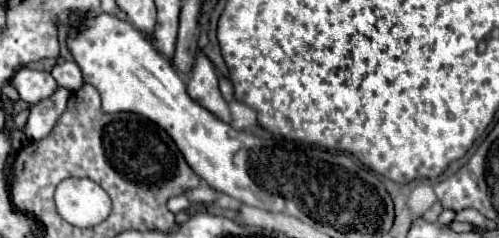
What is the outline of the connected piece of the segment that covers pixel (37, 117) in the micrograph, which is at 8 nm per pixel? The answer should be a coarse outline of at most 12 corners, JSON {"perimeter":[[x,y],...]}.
{"perimeter":[[70,90],[30,106],[22,128],[28,140],[42,140],[66,110]]}

